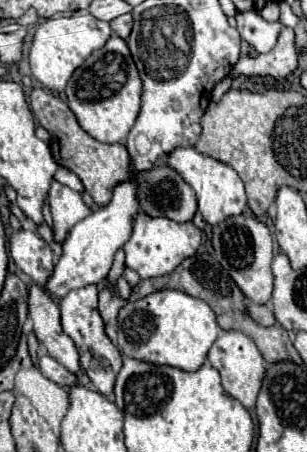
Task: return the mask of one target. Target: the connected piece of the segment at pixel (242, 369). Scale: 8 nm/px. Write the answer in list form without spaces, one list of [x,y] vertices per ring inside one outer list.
[[[222,332],[216,342],[212,344],[210,352],[208,352],[208,362],[220,372],[222,376],[222,386],[224,390],[240,400],[240,404],[246,408],[246,410],[254,410],[254,404],[256,404],[256,396],[262,388],[262,382],[264,382],[264,376],[266,376],[266,362],[262,358],[262,354],[258,352],[256,344],[242,332]]]

